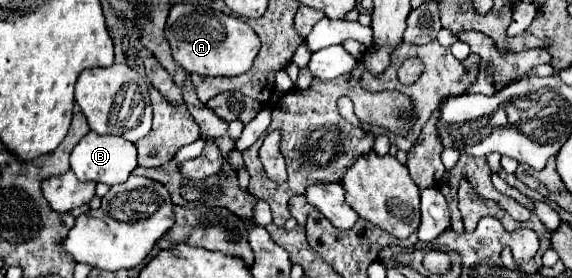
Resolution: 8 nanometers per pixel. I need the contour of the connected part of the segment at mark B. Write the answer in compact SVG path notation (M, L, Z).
M88 132L72 150L70 154L70 166L74 174L80 180L94 180L94 182L106 182L106 184L120 184L126 182L126 178L132 174L132 170L138 166L136 162L136 146L120 136L100 136L96 132Z

